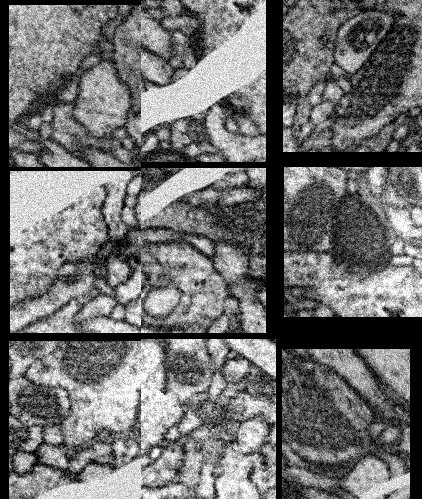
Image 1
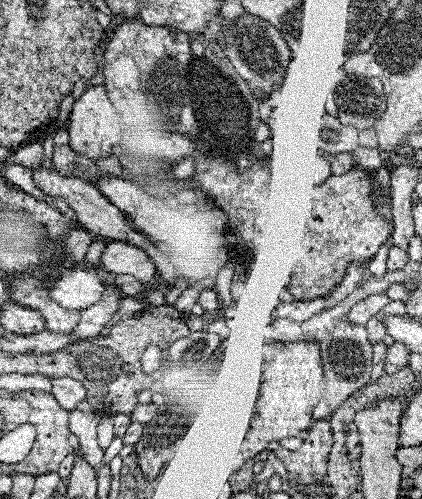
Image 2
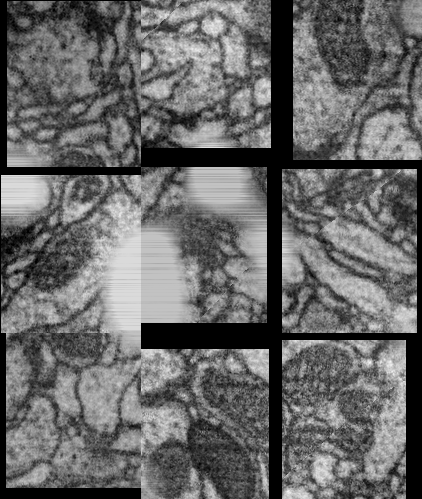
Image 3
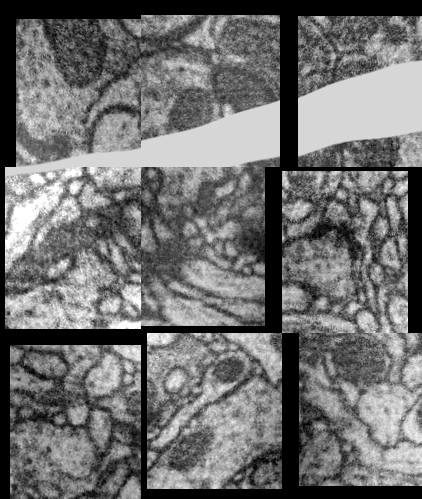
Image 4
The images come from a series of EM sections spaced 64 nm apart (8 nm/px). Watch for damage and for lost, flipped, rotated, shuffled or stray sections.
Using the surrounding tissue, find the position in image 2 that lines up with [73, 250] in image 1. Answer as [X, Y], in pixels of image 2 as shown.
[357, 240]

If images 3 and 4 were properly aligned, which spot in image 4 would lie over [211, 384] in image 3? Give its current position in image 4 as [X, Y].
[234, 31]

